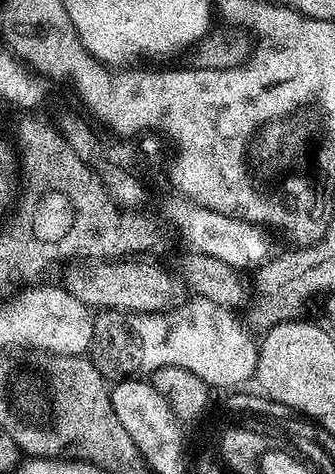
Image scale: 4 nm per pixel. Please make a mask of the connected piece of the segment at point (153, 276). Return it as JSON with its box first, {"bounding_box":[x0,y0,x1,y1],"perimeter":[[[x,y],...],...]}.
{"bounding_box":[71,259,187,315],"perimeter":[[[120,259],[95,263],[71,284],[71,291],[93,311],[116,311],[130,315],[164,313],[184,305],[187,285],[180,276],[172,277],[165,269],[152,265],[149,259]]]}

